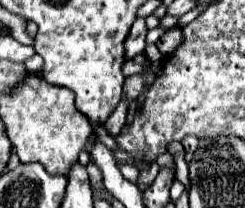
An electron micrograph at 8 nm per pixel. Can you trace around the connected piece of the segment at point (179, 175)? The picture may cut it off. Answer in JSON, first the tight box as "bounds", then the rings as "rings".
{"bounds":[174,151,191,192],"rings":[[[185,151],[175,154],[174,161],[176,164],[176,175],[175,178],[185,185],[185,191],[189,192],[191,182],[189,180],[188,165],[185,162]]]}

